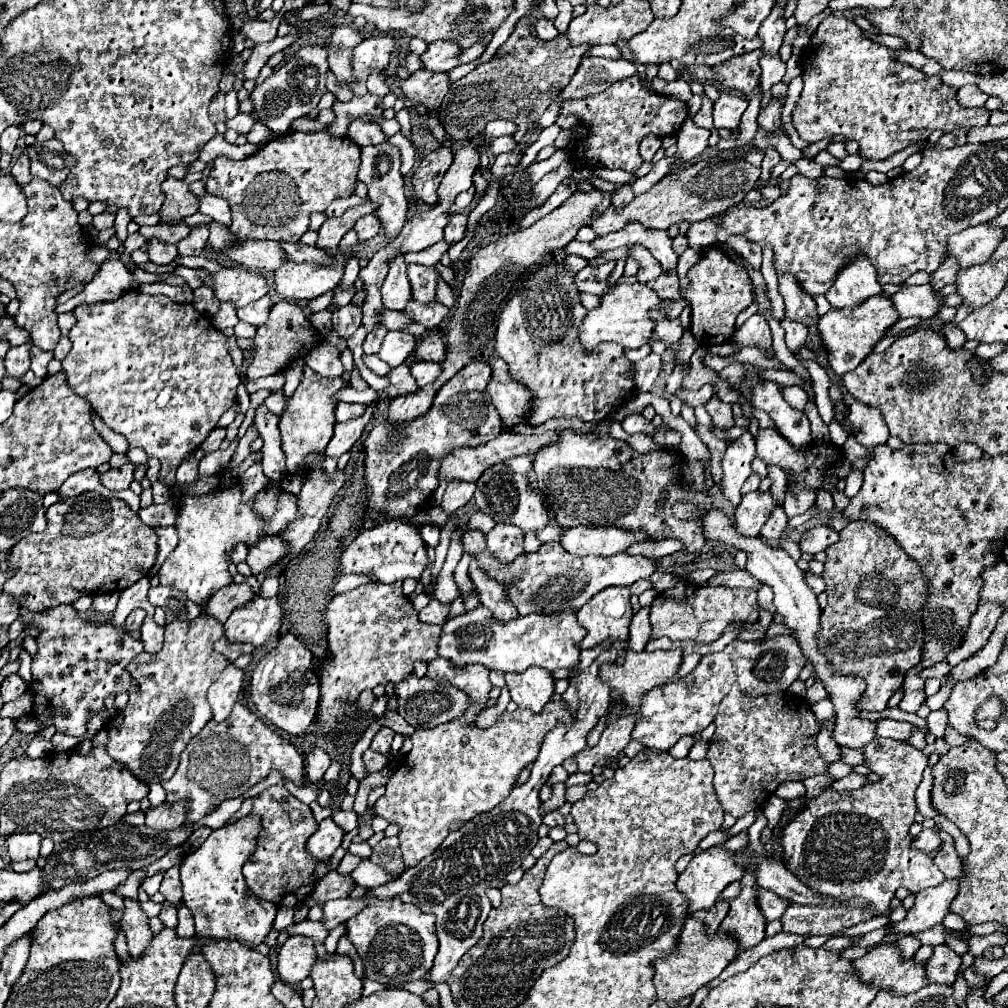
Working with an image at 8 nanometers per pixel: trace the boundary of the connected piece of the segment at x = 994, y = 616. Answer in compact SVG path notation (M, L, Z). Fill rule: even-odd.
M985 604L985 606L977 608L977 612L971 616L971 624L969 624L967 634L963 638L963 644L959 644L961 648L955 650L955 652L951 652L951 654L947 654L943 662L933 664L931 668L925 668L921 672L923 680L927 680L931 676L933 678L943 678L953 666L957 666L959 662L967 660L977 650L981 650L987 644L987 640L989 640L993 628L995 628L999 616L1001 616L1001 608L997 604L989 604L989 606Z

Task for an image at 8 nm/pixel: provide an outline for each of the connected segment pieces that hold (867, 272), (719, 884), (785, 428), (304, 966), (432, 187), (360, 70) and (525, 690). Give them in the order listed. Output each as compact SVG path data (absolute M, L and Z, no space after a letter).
M859 252L859 256L853 256L839 270L839 276L835 278L833 286L825 296L833 308L853 308L861 304L865 298L881 292L883 290L871 260L867 260L867 256Z
M709 848L697 854L683 874L679 874L679 892L689 900L689 914L707 910L721 892L735 880L741 880L743 868L735 864L729 850Z
M757 380L751 386L751 404L755 408L765 410L771 420L775 422L781 434L789 434L787 438L793 438L793 444L799 448L811 446L811 428L805 412L791 410L791 406L783 398L783 384L771 382L771 380Z
M289 936L277 954L277 972L283 982L297 984L311 974L315 962L313 940L307 936Z
M437 148L429 152L421 164L417 166L415 174L411 176L415 198L423 204L433 206L437 202L437 186L453 162L453 154L449 148Z
M375 36L359 42L351 50L351 68L357 82L365 84L371 72L385 70L393 48L395 48L393 38L387 38L387 36Z
M529 668L521 674L507 674L505 682L511 692L511 700L519 708L527 708L531 712L541 712L555 692L555 678L543 668Z

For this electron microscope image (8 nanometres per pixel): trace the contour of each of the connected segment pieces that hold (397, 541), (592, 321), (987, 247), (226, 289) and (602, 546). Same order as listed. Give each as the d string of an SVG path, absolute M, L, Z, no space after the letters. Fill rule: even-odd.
M401 520L383 522L371 530L363 530L343 552L341 552L341 574L363 574L377 582L391 584L405 578L421 578L427 564L425 542L415 526L403 524Z
M615 284L603 296L601 304L589 310L579 326L579 342L591 352L601 342L615 342L623 348L639 348L649 342L651 332L655 328L655 320L649 318L649 310L661 310L659 296L647 288L647 284Z
M987 224L967 228L947 238L947 258L957 258L959 268L983 264L995 252L1005 228L991 228Z
M221 268L219 272L209 272L213 280L213 294L219 302L233 304L235 310L259 300L269 292L267 280L255 272L245 272L241 268Z
M563 528L559 536L559 544L577 556L613 556L639 540L647 540L647 534L621 528Z

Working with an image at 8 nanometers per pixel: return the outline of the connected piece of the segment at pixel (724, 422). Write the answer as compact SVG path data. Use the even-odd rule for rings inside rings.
M713 396L707 404L705 410L711 414L713 424L717 428L731 428L733 426L733 412L731 412L731 404L721 402L717 396Z

